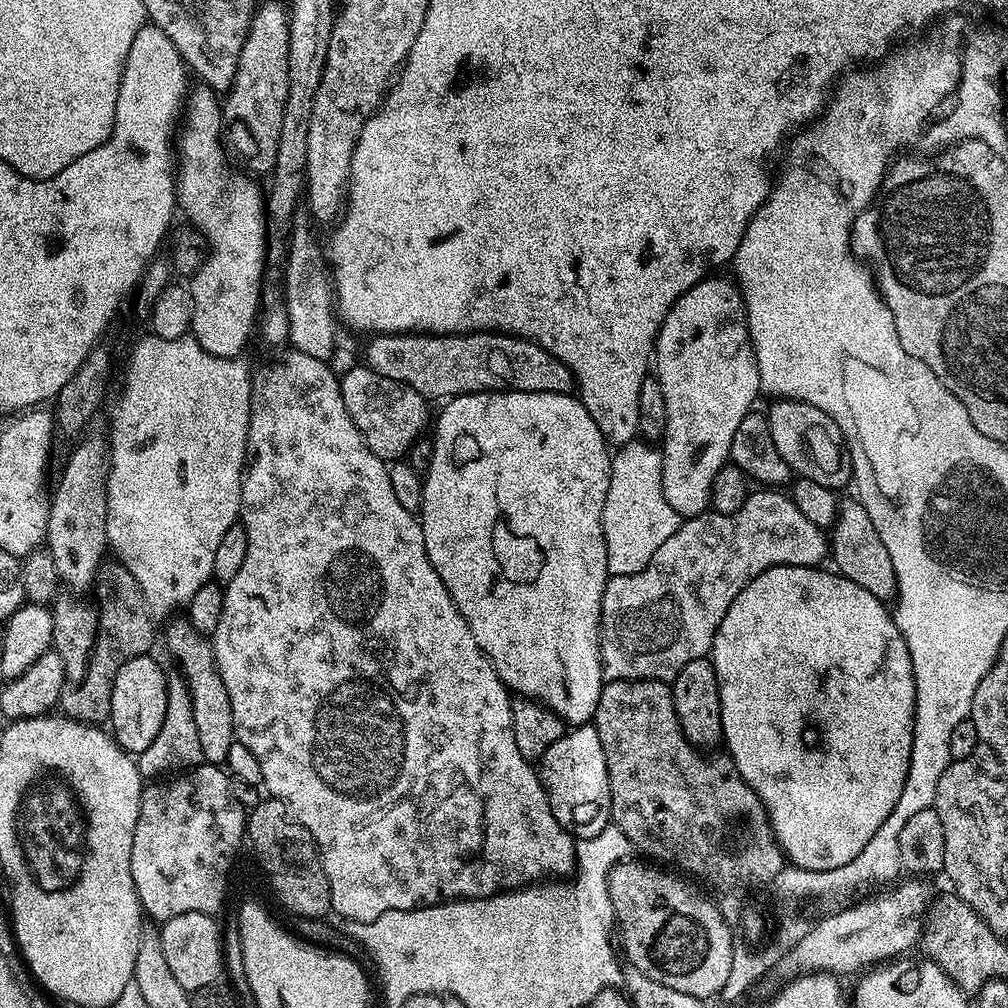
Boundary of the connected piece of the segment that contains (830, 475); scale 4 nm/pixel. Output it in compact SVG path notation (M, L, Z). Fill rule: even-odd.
M776 398L771 401L772 404L766 411L766 419L768 421L768 429L770 430L770 438L774 440L774 447L778 450L778 454L782 454L786 466L792 468L793 473L799 478L810 478L810 482L819 482L822 486L833 490L841 490L840 488L849 487L852 475L852 459L848 453L848 443L844 441L844 435L840 427L833 422L830 414L826 414L822 410L818 410L818 406L810 406L801 400L786 400Z

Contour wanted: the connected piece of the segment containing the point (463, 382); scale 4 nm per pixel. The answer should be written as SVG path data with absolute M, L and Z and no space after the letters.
M386 332L373 335L369 340L372 341L365 346L364 356L362 352L362 360L367 367L372 368L386 378L394 378L394 382L402 382L406 386L410 386L419 396L423 396L432 402L435 402L435 400L444 402L453 396L465 396L471 392L545 392L546 394L562 394L566 396L574 388L572 371L562 362L558 362L558 358L554 358L554 354L542 350L542 346L538 346L534 342L523 340L521 336L510 336L507 332L469 332L466 336L438 336L426 332Z

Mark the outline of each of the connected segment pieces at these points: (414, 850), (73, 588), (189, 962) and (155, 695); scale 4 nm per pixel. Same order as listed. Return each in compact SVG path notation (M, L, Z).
M295 350L289 351L289 356L281 364L272 364L264 373L255 377L252 386L252 409L250 410L250 426L248 427L248 459L244 465L244 477L240 487L239 523L246 530L246 559L238 574L224 588L224 605L222 619L218 621L218 630L210 637L212 653L216 659L216 669L222 678L222 686L226 686L226 694L230 694L230 710L234 714L234 730L236 743L246 746L254 758L258 758L258 766L262 766L262 784L267 795L274 800L281 800L292 811L292 817L314 838L320 850L320 858L324 861L324 873L330 886L332 912L340 915L341 921L374 922L374 918L382 918L390 910L414 910L429 908L450 900L477 900L483 896L495 896L498 892L510 892L513 888L527 888L529 884L547 881L549 878L568 878L576 871L576 840L554 818L550 810L550 802L540 785L540 773L518 750L518 742L514 742L514 726L512 725L512 701L504 683L498 678L494 666L486 658L486 654L474 642L470 634L470 626L466 626L466 618L454 606L442 578L438 578L438 570L430 566L430 558L426 554L424 531L419 519L410 510L405 510L394 498L394 490L390 486L388 464L371 452L340 397L340 381L333 372L328 360L312 358L308 354Z
M91 432L79 437L80 445L69 454L48 505L46 551L54 558L54 566L58 566L61 585L72 594L87 593L84 591L96 584L96 575L109 551L106 514L108 467L112 464L110 440L105 433L103 436L100 432Z
M187 912L159 925L162 955L166 957L166 963L170 965L178 986L182 986L190 994L221 979L220 967L224 964L224 948L220 945L220 928L216 925L216 919L215 915L207 912Z
M145 654L130 658L118 670L114 678L114 690L110 698L110 714L108 720L110 735L116 745L129 754L139 754L158 738L158 730L162 730L162 718L166 718L166 694L168 693L168 676L160 669L155 655Z

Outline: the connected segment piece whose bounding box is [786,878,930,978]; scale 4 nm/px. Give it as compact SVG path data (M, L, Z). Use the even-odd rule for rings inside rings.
M908 878L908 881L905 884L897 883L895 886L897 888L892 888L889 892L884 892L881 896L872 896L869 900L864 900L861 904L852 904L849 908L844 908L841 912L836 912L833 916L824 916L821 918L817 924L813 923L811 927L809 927L808 932L805 936L797 941L796 944L792 945L787 953L786 953L786 965L788 964L788 968L792 971L792 974L800 974L805 972L830 972L835 974L837 977L845 978L844 976L848 976L851 972L859 973L861 970L867 969L869 966L879 965L881 962L887 962L893 958L900 958L905 955L904 952L907 948L912 947L915 942L921 939L922 936L922 921L925 919L926 913L929 911L930 903L928 904L928 888L923 884L925 882L920 878Z

